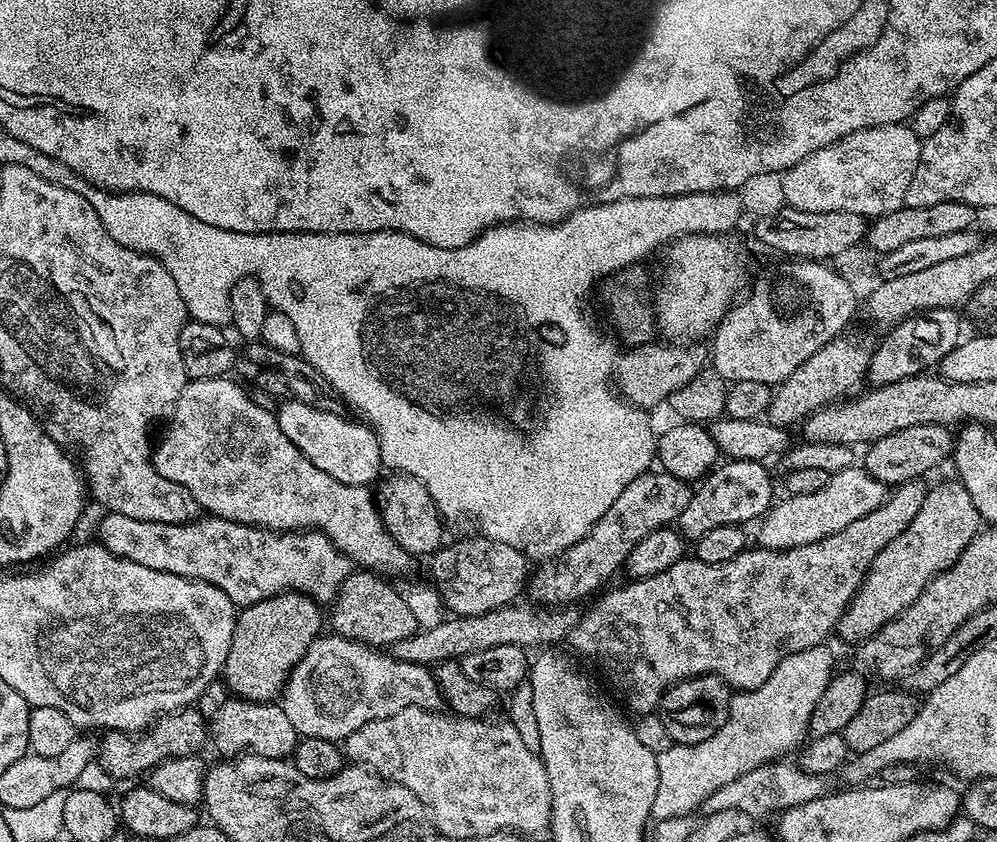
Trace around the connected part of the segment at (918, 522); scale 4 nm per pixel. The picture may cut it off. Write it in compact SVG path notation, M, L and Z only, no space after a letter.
M954 482L929 487L922 510L918 510L918 518L914 518L914 522L910 522L910 526L906 526L906 530L902 530L902 534L898 534L898 538L894 538L872 563L856 597L849 602L848 611L840 619L838 636L863 642L880 632L882 626L901 616L920 597L935 576L954 566L981 528L980 515L974 510L974 498L966 494L966 486Z

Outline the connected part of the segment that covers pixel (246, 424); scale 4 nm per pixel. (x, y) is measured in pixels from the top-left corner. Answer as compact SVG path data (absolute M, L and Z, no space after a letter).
M232 378L189 379L188 385L171 409L172 421L155 445L152 461L162 478L185 488L200 503L205 513L221 516L239 524L254 524L274 532L315 530L324 532L353 565L377 574L404 572L414 562L406 549L388 533L371 487L338 482L326 470L318 470L288 437L285 425L276 421L277 413L255 404L250 392Z

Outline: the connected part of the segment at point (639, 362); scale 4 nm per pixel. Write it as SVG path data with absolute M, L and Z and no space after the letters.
M653 342L628 348L625 353L616 362L615 387L625 400L645 410L652 410L655 404L663 405L674 390L682 390L690 378L705 371L710 360L710 348L704 342Z

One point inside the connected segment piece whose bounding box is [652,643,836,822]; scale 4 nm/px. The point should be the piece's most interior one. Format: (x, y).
(766, 722)

